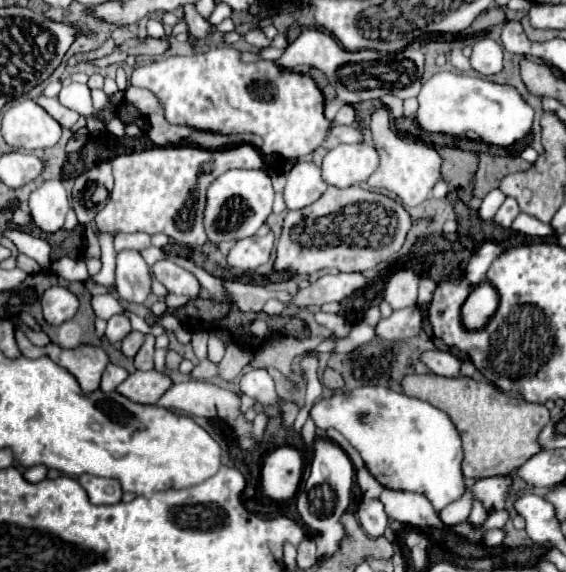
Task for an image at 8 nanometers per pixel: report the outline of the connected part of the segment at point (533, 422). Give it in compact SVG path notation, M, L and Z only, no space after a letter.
M414 373L402 379L402 391L410 397L428 401L430 405L450 415L462 437L462 473L470 479L504 475L524 465L532 455L540 451L536 437L538 431L550 421L550 411L544 405L528 403L522 397L510 397L490 383L474 381L470 377L446 379L434 373Z

